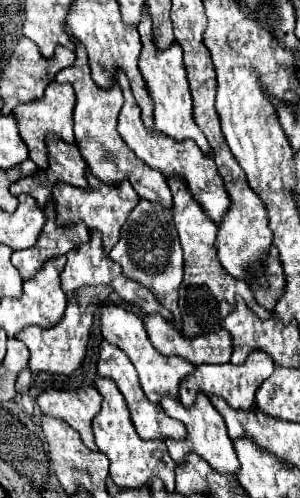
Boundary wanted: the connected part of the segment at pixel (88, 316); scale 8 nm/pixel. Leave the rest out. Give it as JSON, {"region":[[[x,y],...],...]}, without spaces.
{"region":[[[84,287],[76,301],[68,301],[64,319],[50,327],[28,327],[16,335],[28,349],[30,349],[30,371],[32,373],[50,373],[50,375],[66,375],[72,377],[82,369],[82,361],[86,357],[86,347],[90,339],[90,327],[92,327],[92,305],[96,305],[102,299],[108,299],[110,289],[108,287]]]}

